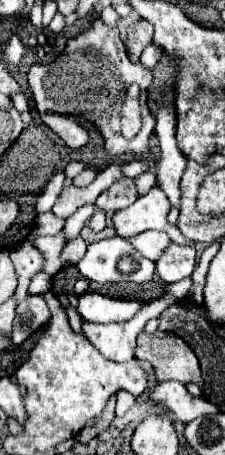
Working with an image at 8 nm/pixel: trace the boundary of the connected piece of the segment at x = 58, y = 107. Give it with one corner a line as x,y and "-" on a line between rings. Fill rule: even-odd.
96,19
90,25
90,29
84,31
84,35
76,37
76,45
66,45
66,49
62,51
62,61
56,61
56,65
52,67
30,67
28,79
40,115
44,113
82,115
100,129
106,143
104,147
110,155
124,155
124,153
142,155
142,159
150,163
150,171
154,171
156,159
148,155
148,137
154,131
156,119
150,115
146,105
146,91
152,83
152,73
148,71
150,77
144,77
144,71
148,69
140,61
134,63
128,59
118,29
112,29
104,25
100,19
-
130,83
138,83
142,89
142,129
134,139
128,141
120,133
120,101
124,89

